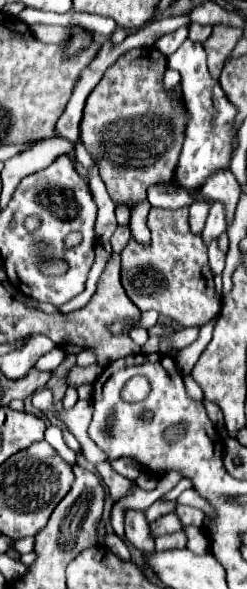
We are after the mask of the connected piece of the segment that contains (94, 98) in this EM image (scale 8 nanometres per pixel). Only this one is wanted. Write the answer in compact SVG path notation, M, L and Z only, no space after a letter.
M156 47L128 51L104 73L86 99L82 145L96 161L100 177L114 201L144 201L146 189L166 179L178 165L186 117L178 115L178 109L166 99L162 87L164 69L166 57Z

